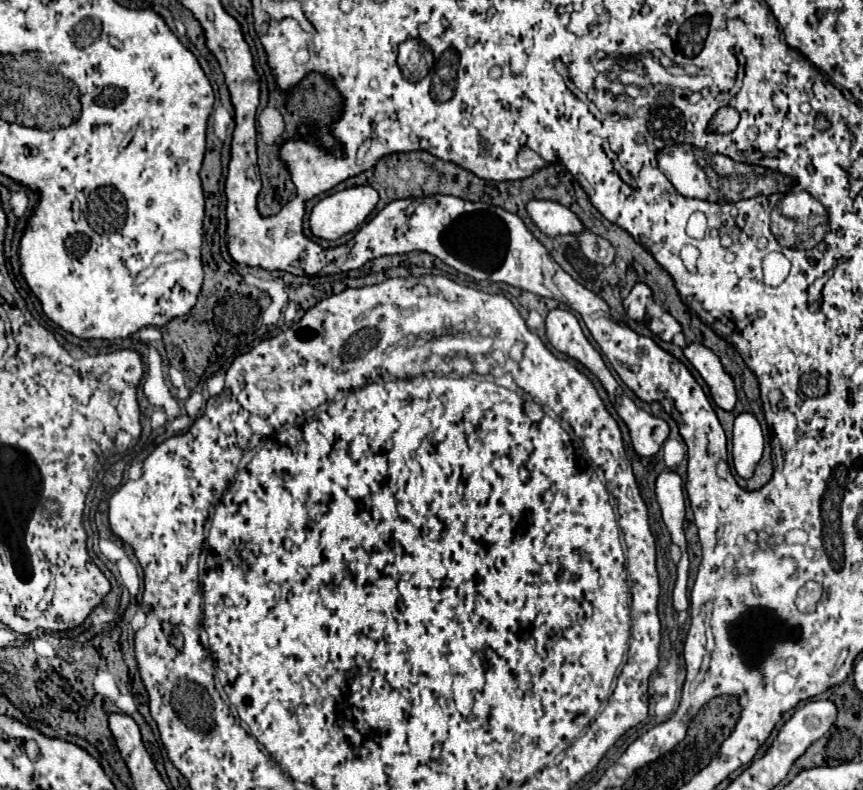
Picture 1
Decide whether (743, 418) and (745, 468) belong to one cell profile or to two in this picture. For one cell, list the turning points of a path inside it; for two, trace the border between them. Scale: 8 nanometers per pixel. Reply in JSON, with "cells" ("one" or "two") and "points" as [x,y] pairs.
{"cells":"one","points":[[748,455]]}

